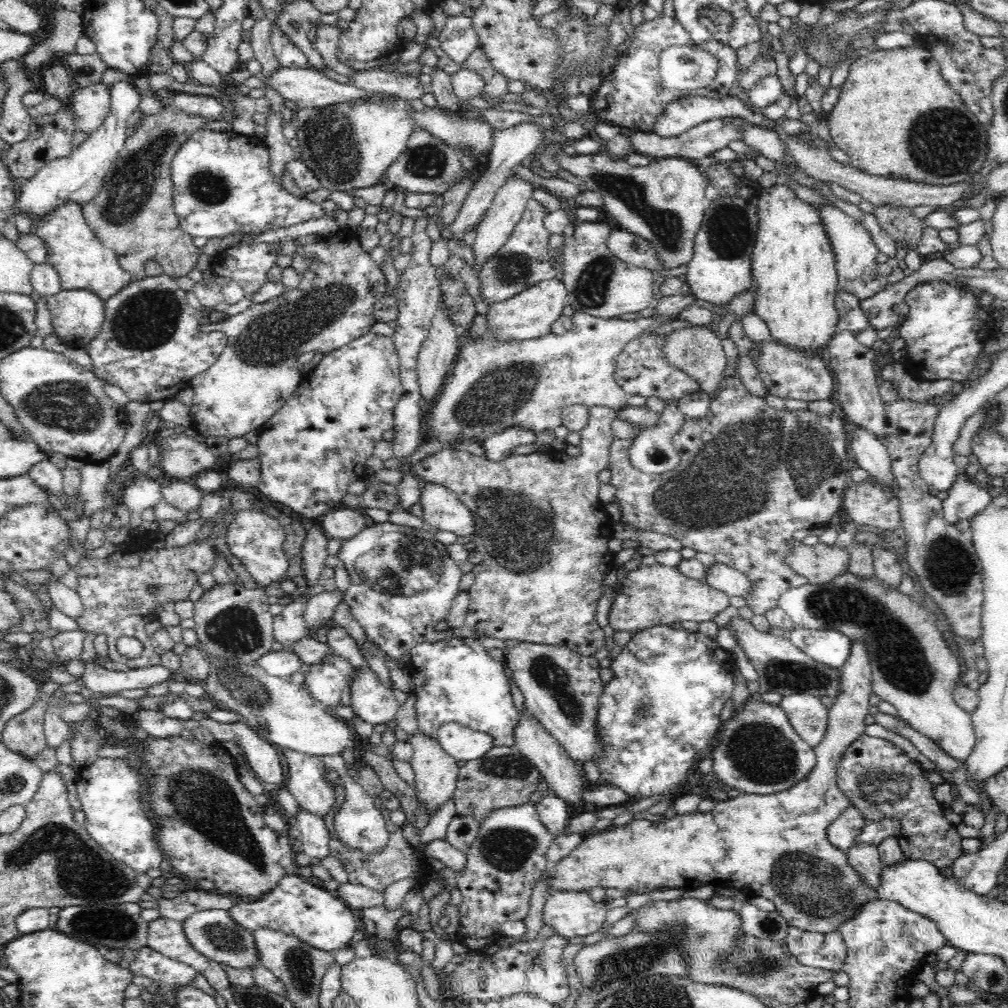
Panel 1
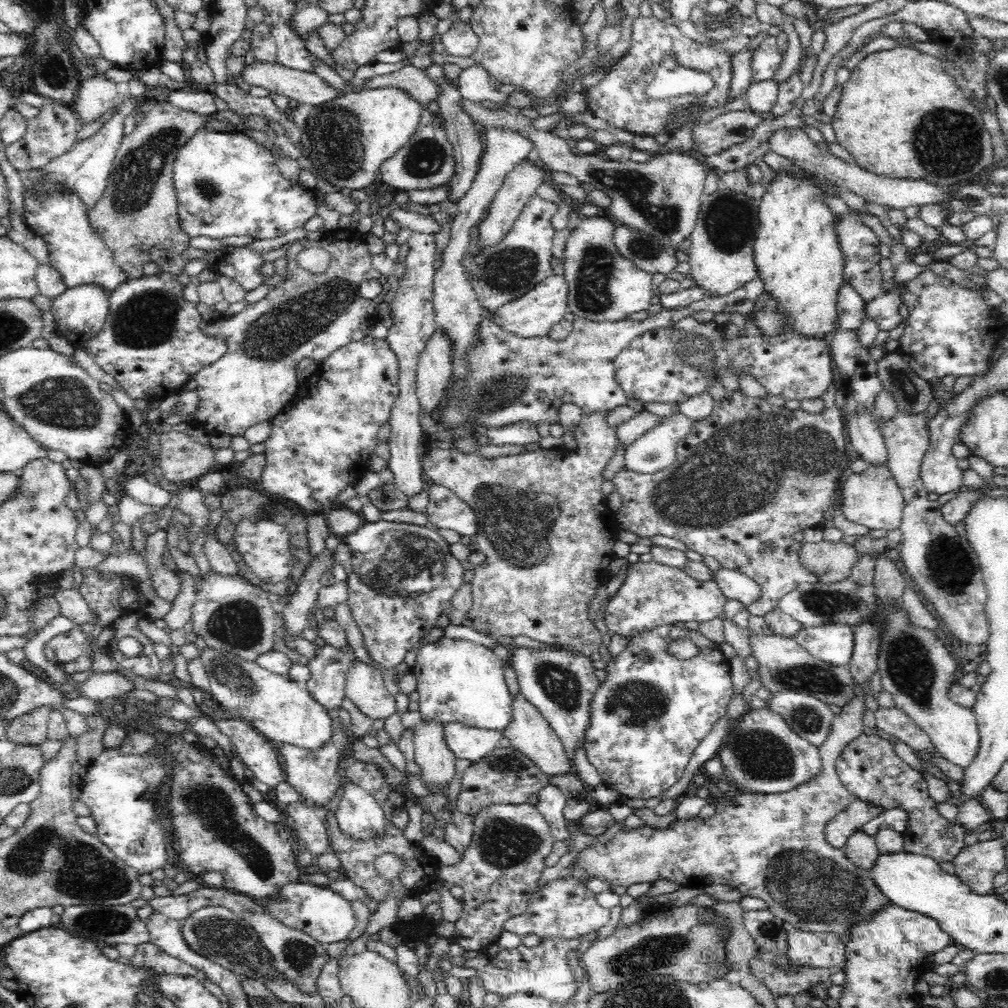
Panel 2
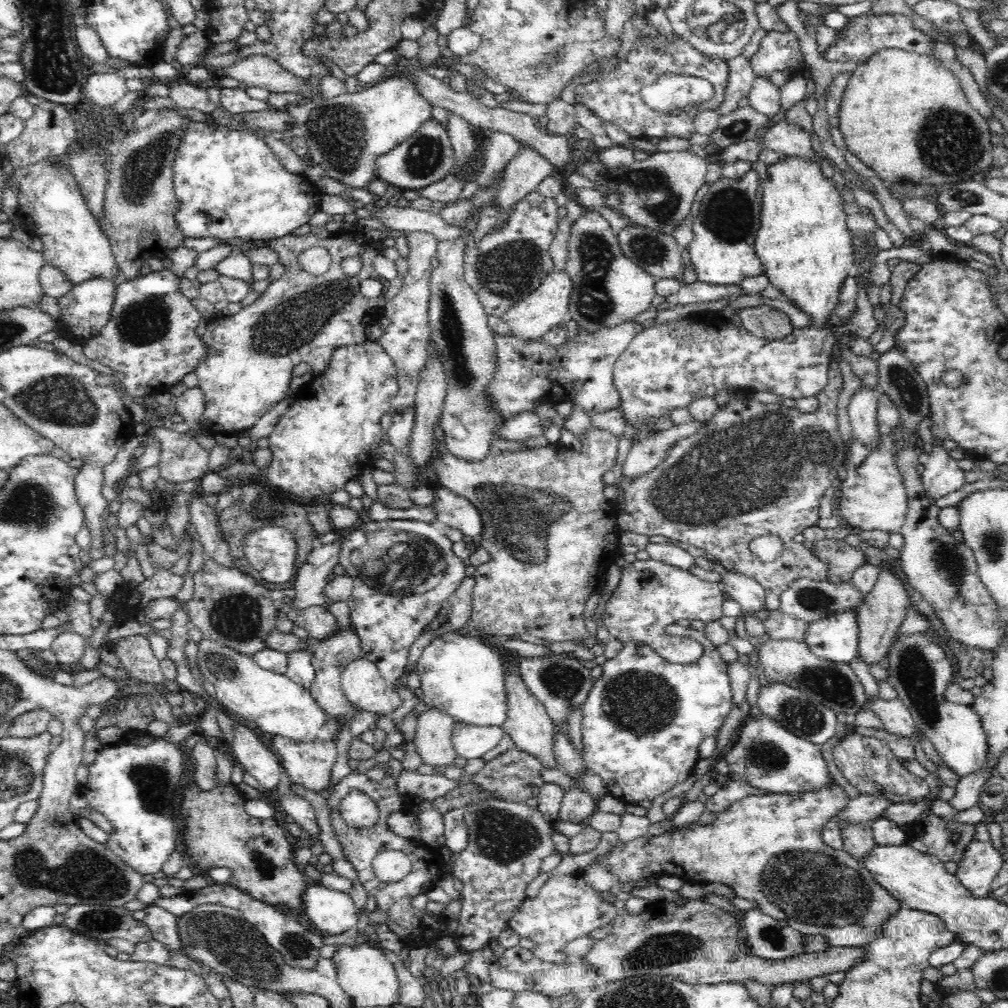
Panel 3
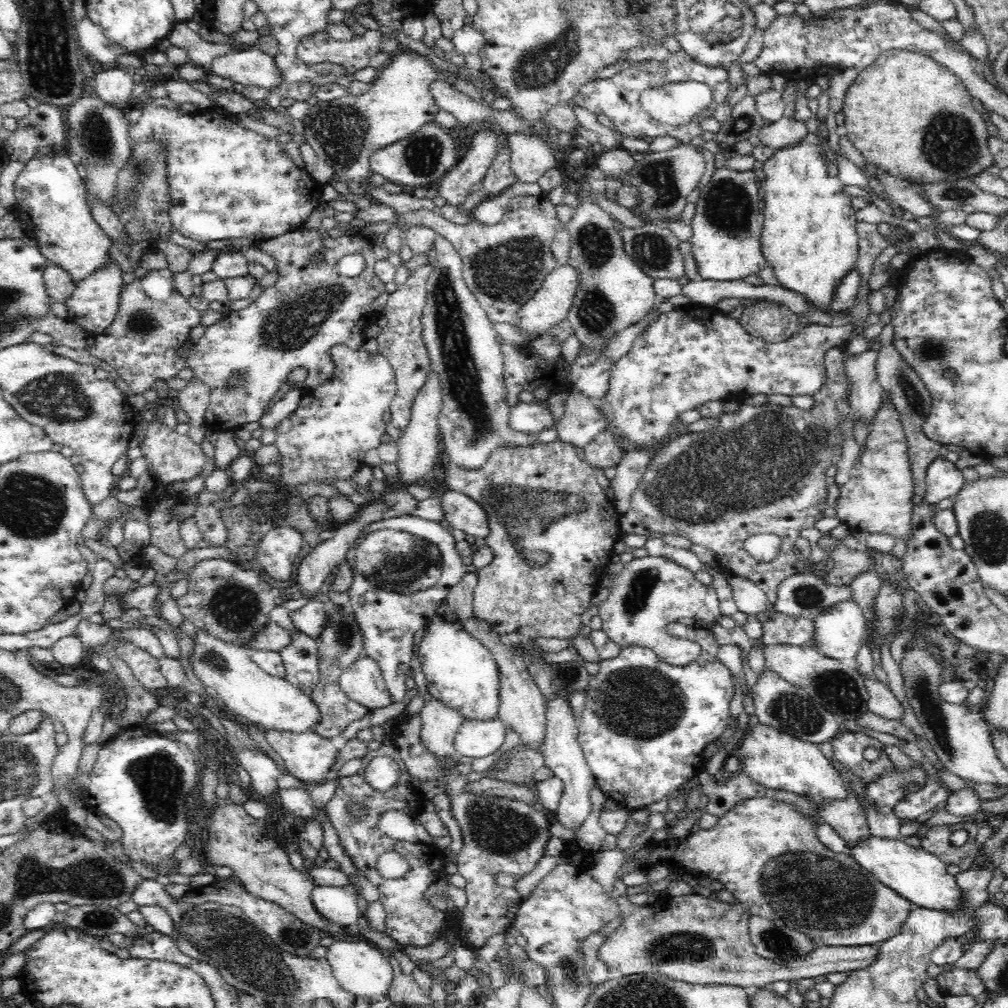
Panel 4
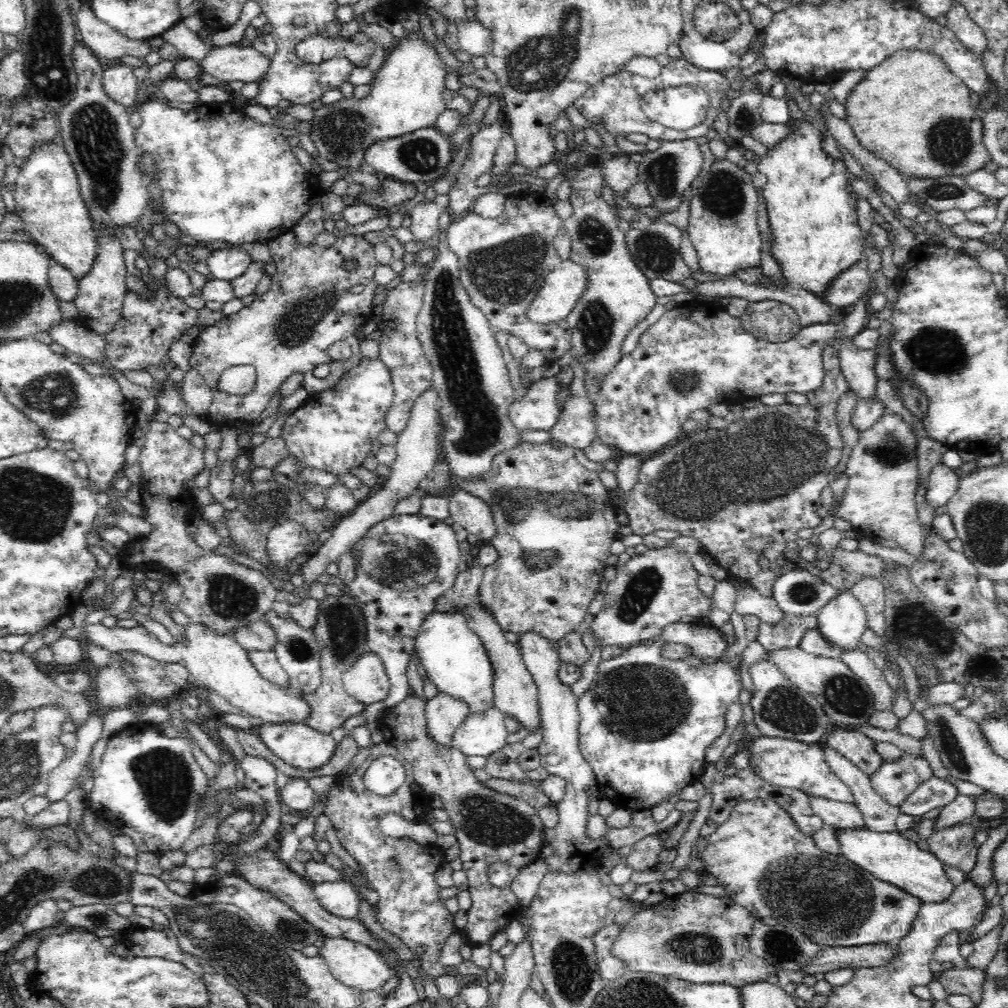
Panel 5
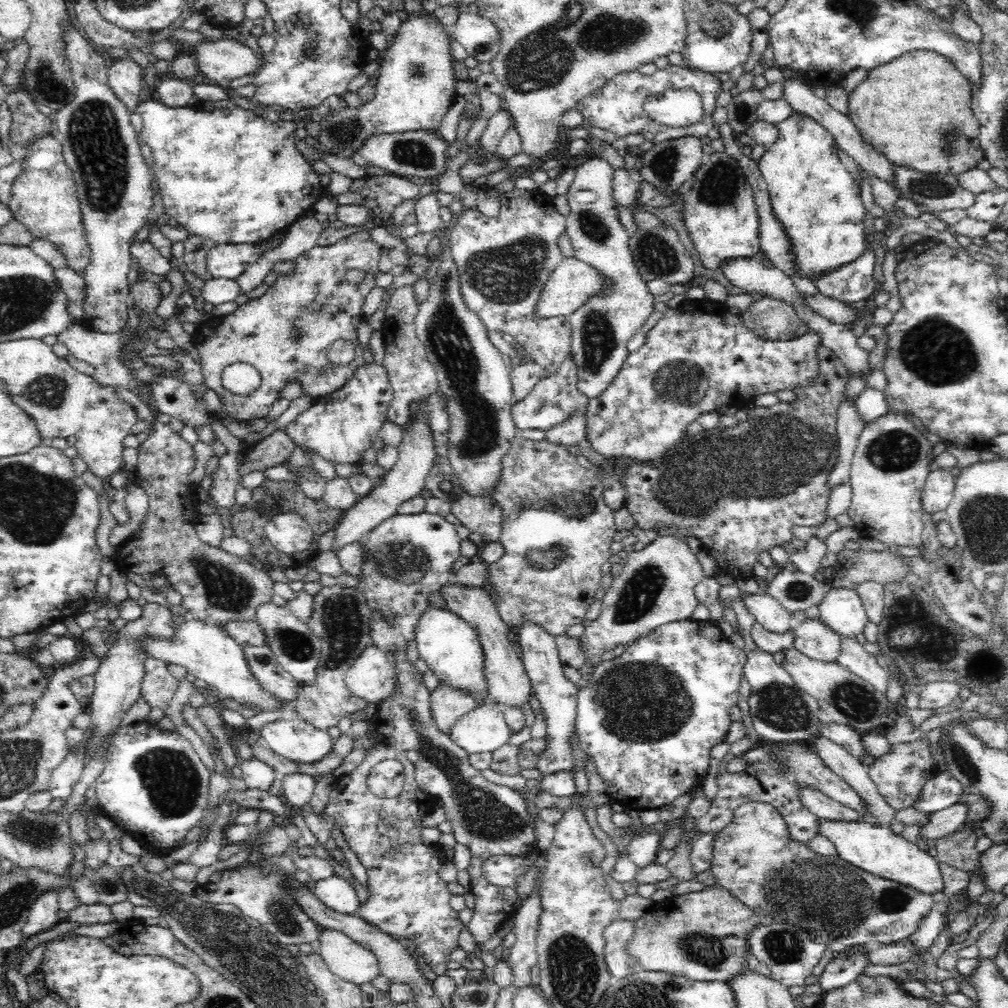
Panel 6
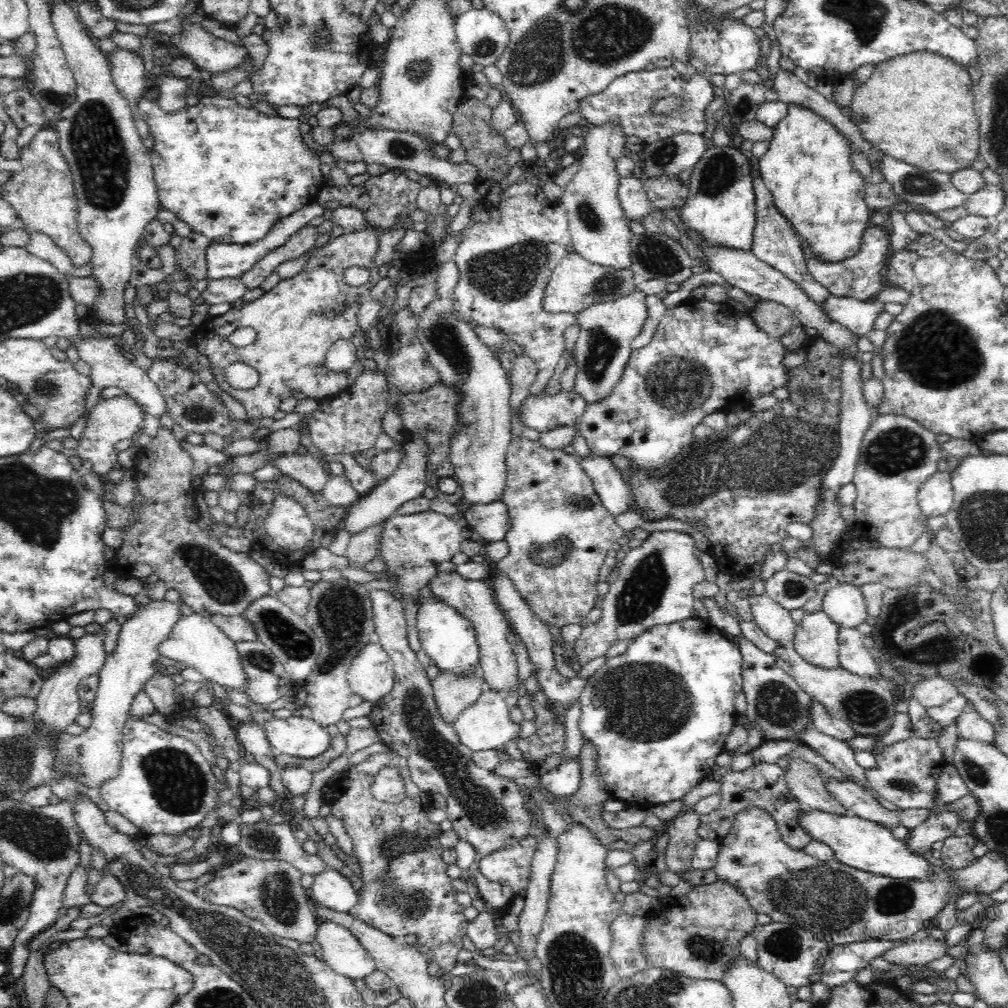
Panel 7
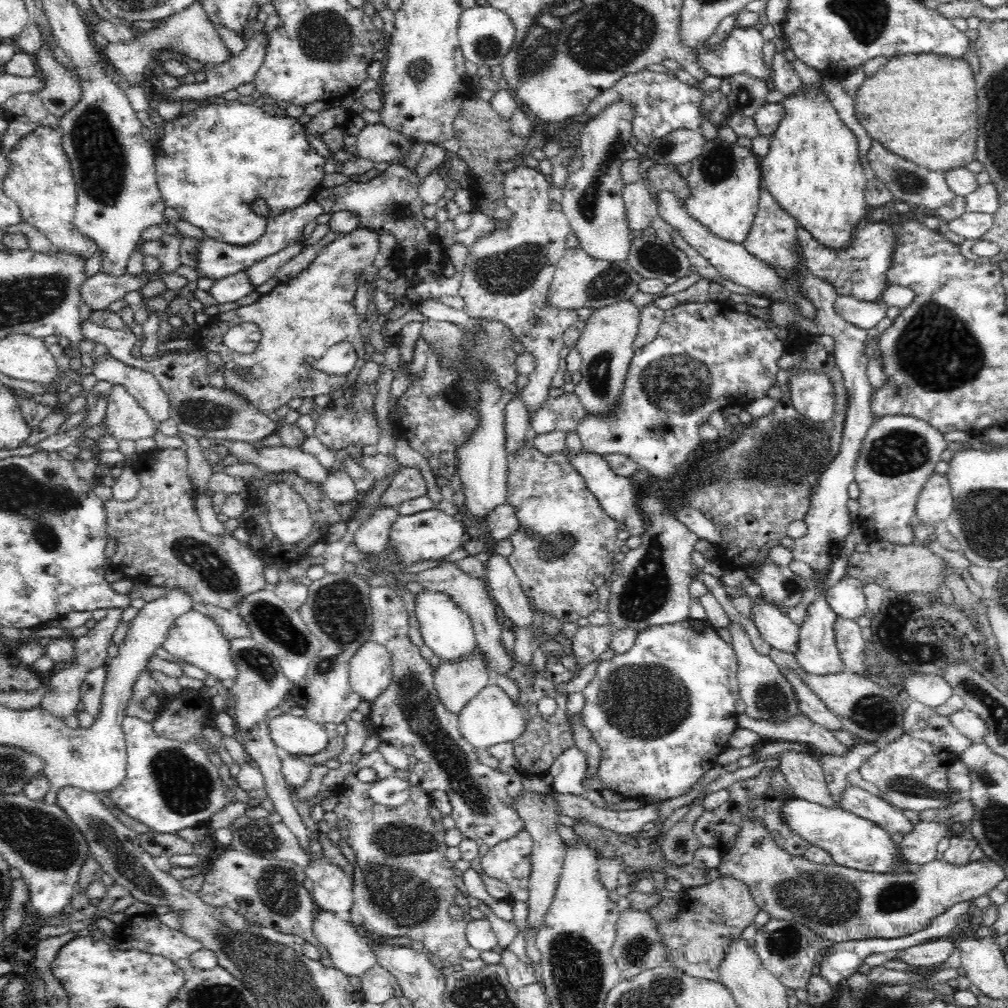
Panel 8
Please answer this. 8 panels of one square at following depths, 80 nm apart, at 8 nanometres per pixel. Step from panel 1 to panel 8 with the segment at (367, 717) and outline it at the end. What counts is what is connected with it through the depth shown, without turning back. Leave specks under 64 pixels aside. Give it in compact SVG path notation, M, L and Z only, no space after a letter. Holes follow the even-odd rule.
M373 640L362 644L349 663L351 689L368 702L372 702L389 687L392 674L390 652Z

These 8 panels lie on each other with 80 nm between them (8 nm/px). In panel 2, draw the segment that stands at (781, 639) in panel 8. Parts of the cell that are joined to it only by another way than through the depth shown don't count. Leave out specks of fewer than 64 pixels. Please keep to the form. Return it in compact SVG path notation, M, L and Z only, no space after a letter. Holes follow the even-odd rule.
M721 567L714 571L713 581L727 600L738 601L744 608L760 598L759 585L740 571Z

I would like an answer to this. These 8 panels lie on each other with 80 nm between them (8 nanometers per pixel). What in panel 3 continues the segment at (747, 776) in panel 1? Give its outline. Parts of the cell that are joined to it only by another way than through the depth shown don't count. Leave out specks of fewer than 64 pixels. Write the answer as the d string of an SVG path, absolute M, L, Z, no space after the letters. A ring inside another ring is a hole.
M750 718L736 735L736 744L726 748L722 757L732 768L732 774L740 778L739 782L746 782L757 790L786 794L815 789L831 781L821 747L796 736L775 718Z

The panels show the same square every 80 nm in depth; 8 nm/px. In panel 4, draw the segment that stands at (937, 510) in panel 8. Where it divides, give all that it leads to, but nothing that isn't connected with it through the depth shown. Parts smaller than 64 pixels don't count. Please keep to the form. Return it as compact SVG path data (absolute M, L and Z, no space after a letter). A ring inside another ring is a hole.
M938 456L926 470L926 502L936 504L944 498L955 496L965 482L959 463L954 464L944 456Z

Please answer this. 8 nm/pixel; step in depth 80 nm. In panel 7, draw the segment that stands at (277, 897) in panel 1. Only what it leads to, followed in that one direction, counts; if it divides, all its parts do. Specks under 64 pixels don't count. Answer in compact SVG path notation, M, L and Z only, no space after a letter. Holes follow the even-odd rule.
M328 867L324 874L313 876L308 898L336 912L348 913L357 903L358 893L353 882L340 872Z

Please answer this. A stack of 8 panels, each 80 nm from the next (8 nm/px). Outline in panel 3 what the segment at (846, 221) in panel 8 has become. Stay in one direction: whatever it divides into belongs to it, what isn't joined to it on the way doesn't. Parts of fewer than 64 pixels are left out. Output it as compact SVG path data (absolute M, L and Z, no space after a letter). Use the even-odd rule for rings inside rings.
M781 156L767 170L769 179L762 188L761 225L755 241L762 272L796 308L812 316L812 327L825 329L828 316L836 308L841 282L854 266L855 245L846 225L846 203L836 184L826 179L814 161Z

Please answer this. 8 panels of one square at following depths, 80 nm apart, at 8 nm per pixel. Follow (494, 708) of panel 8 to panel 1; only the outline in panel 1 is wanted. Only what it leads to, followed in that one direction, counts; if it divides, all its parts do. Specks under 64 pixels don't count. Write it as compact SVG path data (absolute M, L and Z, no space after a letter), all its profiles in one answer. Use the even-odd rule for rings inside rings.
M456 722L442 724L436 737L436 742L442 750L457 761L476 760L484 756L493 747L491 741L491 736Z

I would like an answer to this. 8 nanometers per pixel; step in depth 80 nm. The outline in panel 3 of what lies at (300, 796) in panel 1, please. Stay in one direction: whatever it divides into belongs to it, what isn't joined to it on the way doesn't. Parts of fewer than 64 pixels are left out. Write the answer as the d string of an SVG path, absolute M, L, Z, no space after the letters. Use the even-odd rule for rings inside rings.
M324 738L317 743L295 743L288 739L276 739L269 743L292 783L317 793L328 788L338 756L336 742Z

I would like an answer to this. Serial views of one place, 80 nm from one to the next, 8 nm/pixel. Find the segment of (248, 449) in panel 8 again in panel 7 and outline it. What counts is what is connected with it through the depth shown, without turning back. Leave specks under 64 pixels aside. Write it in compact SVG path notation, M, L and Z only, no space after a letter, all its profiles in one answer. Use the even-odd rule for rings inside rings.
M310 453L274 455L271 458L271 464L281 470L284 475L289 475L290 478L302 483L308 491L312 492L321 492L330 477L318 463L318 459Z

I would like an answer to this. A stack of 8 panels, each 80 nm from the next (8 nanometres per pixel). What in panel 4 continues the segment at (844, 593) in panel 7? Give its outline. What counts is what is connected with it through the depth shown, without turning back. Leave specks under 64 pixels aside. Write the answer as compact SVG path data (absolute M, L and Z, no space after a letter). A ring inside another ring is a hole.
M853 599L844 600L815 619L812 647L830 659L852 663L863 646L866 620Z

